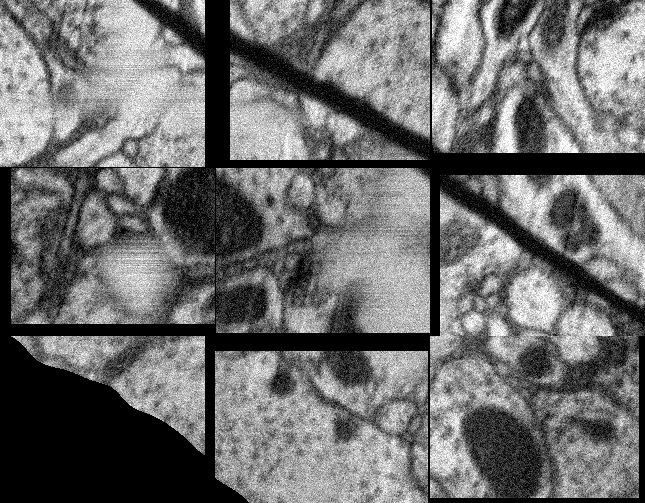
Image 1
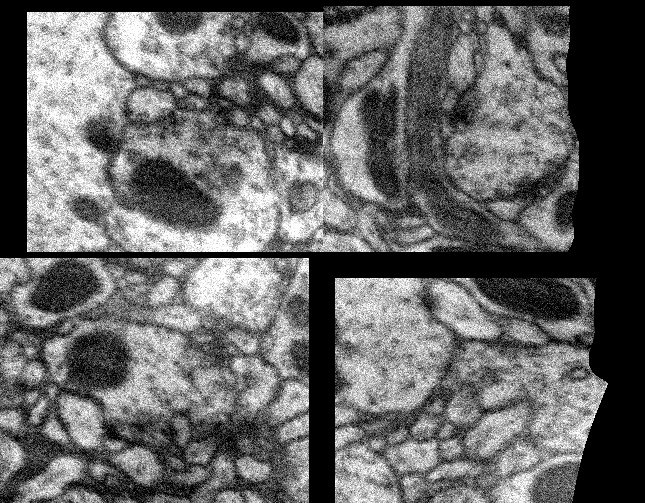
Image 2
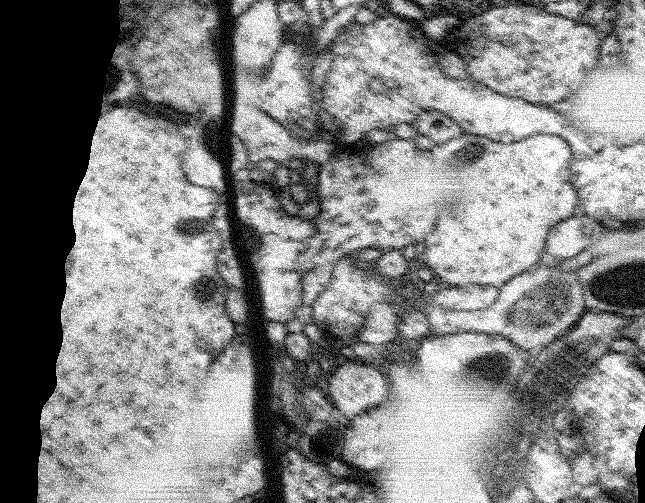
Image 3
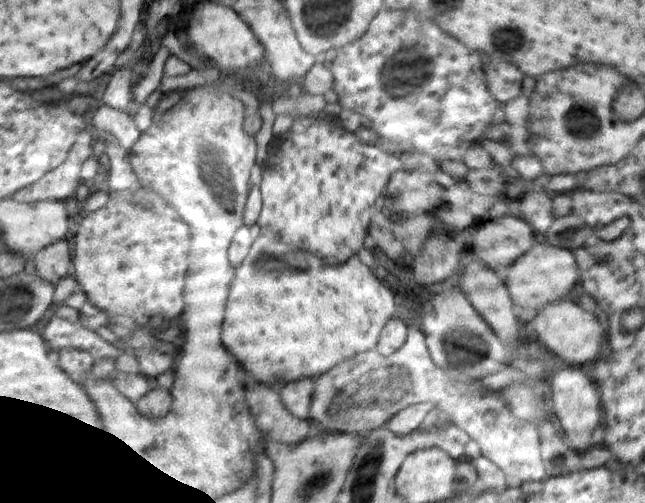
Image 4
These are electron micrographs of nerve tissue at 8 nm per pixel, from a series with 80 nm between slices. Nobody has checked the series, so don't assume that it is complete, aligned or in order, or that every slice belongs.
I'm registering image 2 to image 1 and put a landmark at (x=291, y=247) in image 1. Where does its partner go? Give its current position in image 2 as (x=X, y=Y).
(x=145, y=287)

